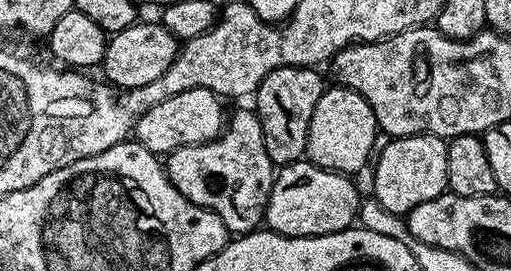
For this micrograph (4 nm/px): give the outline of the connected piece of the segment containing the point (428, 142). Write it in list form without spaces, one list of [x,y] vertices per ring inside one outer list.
[[[402,135],[390,138],[388,142],[385,148],[382,146],[376,152],[375,162],[371,167],[371,172],[373,171],[371,195],[384,211],[405,217],[411,209],[415,209],[415,205],[423,205],[423,201],[431,201],[446,194],[449,186],[447,181],[449,145],[446,140],[440,139],[437,135]]]

